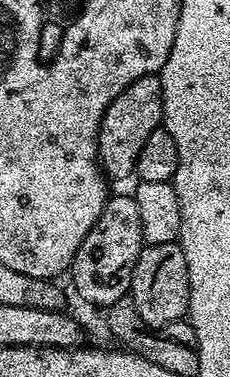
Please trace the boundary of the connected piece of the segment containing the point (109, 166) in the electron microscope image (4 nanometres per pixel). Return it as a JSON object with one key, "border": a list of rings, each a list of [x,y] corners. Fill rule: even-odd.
{"border":[[[158,76],[141,77],[129,83],[105,111],[99,128],[99,159],[103,172],[112,182],[123,181],[134,174],[137,155],[145,147],[145,139],[163,124],[163,88]]]}

